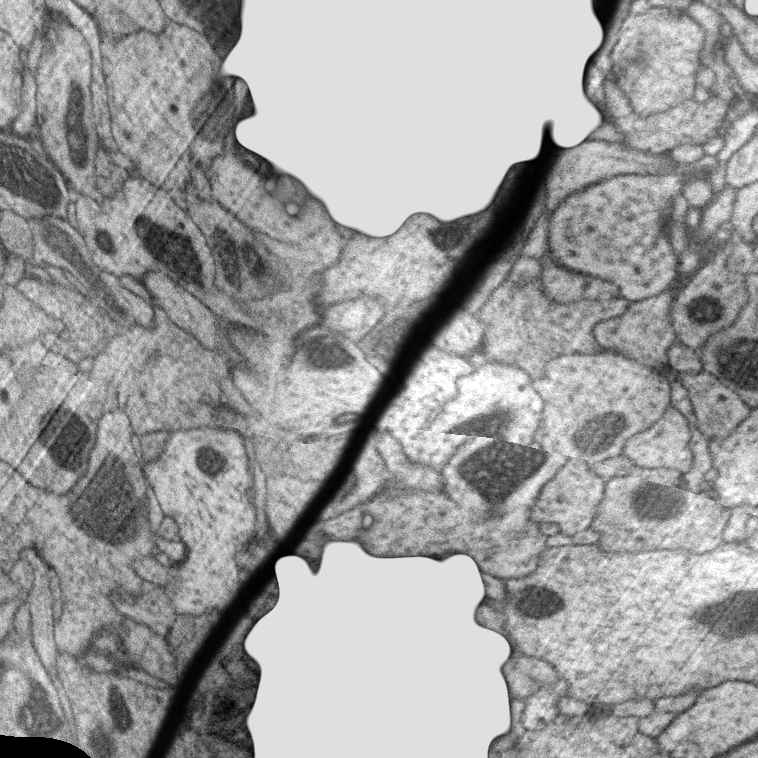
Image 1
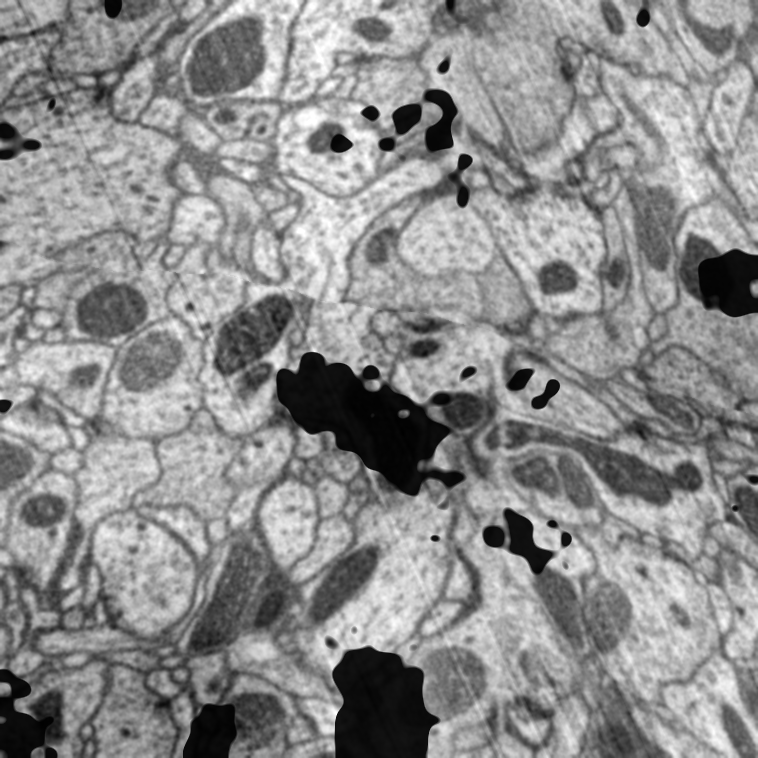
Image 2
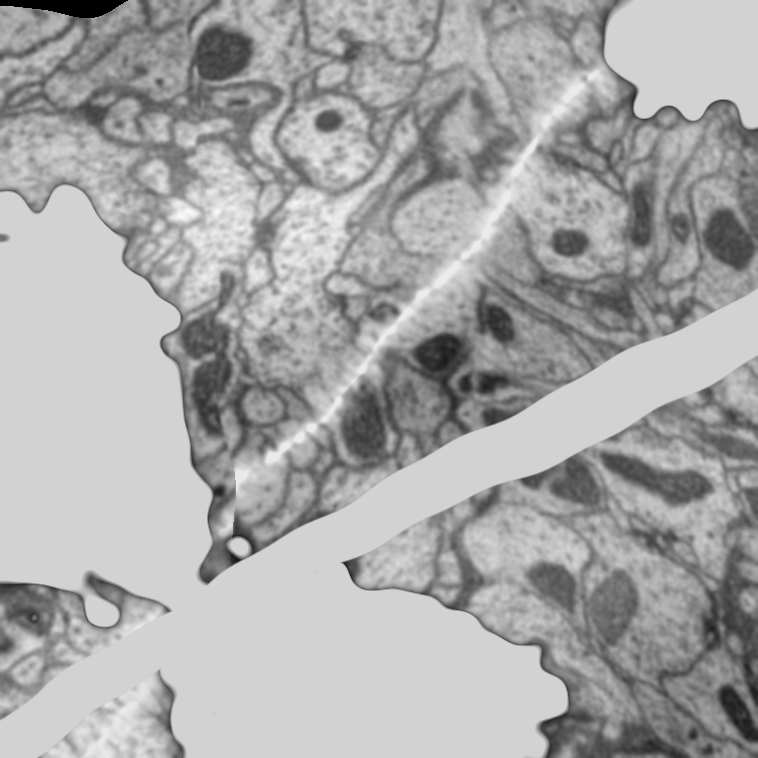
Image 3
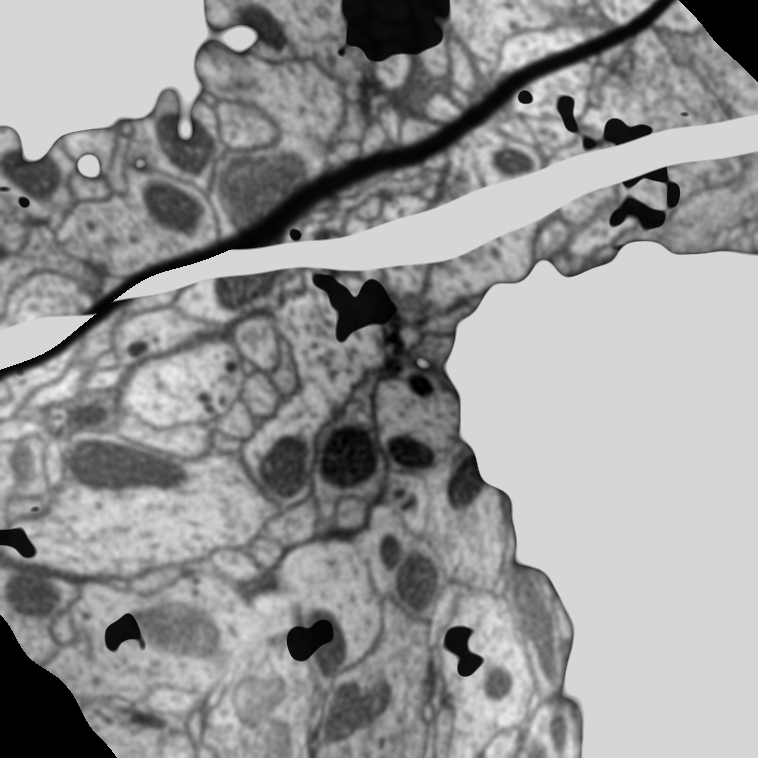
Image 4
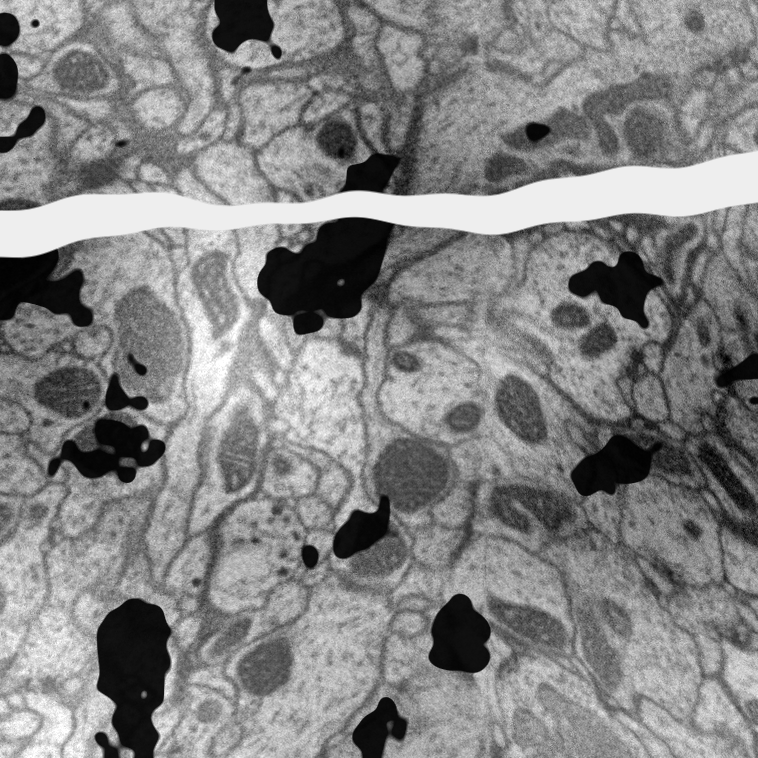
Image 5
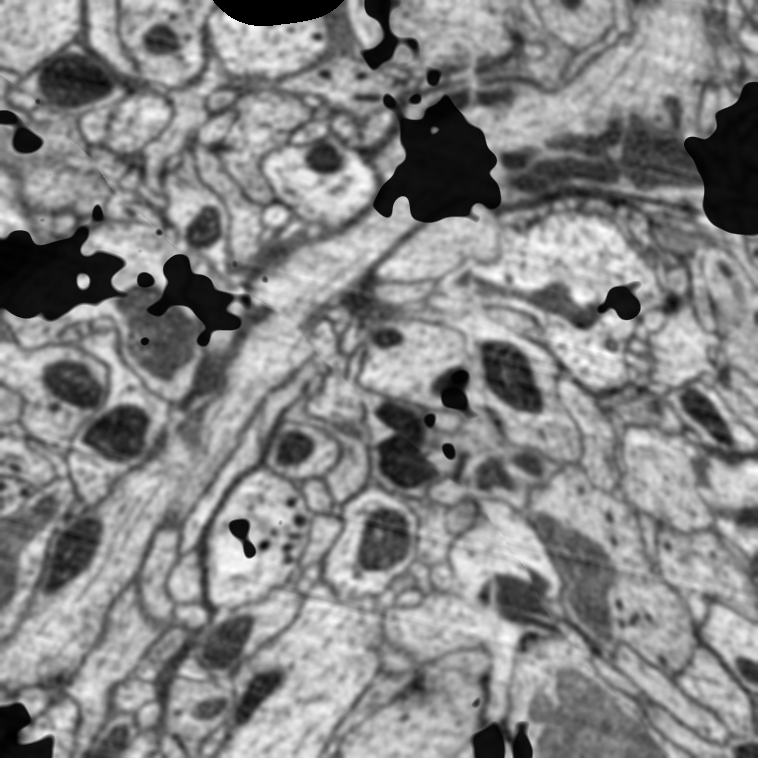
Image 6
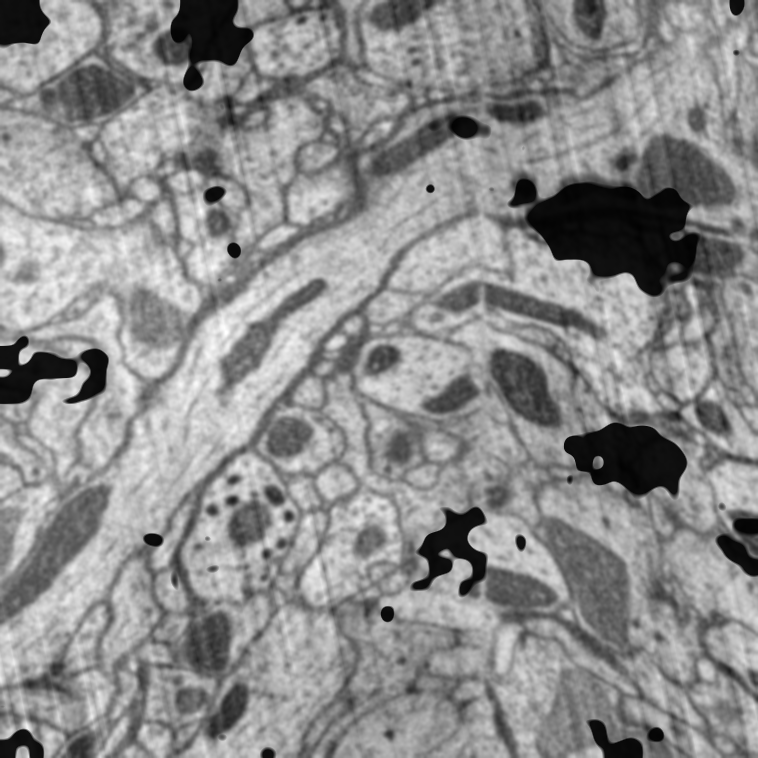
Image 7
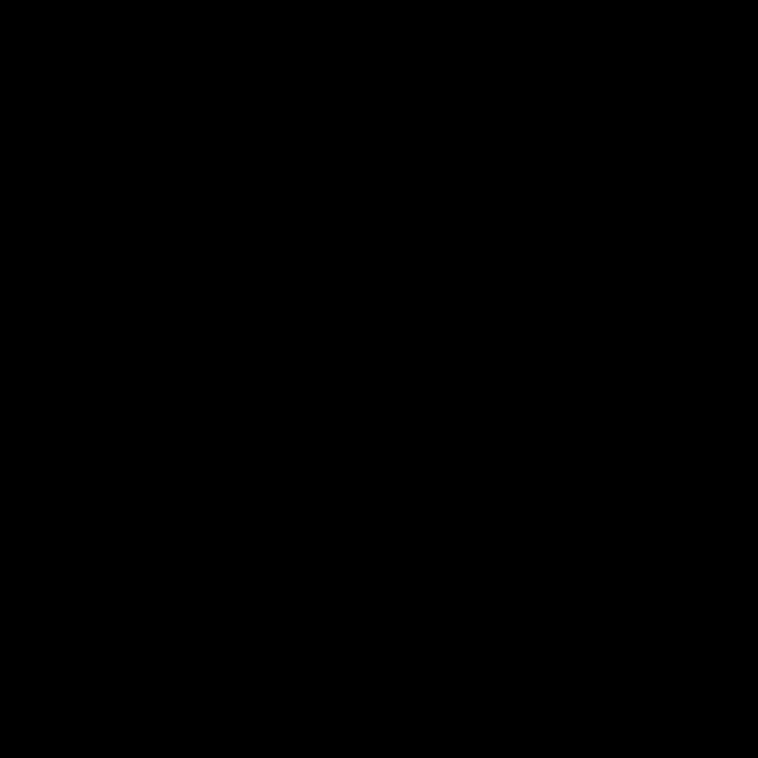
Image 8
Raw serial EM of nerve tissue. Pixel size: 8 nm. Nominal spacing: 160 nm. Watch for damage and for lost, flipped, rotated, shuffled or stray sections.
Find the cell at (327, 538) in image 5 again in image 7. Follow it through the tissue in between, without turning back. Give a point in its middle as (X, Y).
(309, 536)

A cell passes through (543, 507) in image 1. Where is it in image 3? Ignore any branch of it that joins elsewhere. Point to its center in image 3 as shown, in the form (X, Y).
(222, 231)

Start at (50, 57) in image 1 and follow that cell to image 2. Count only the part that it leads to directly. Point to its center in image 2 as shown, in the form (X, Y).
(751, 592)

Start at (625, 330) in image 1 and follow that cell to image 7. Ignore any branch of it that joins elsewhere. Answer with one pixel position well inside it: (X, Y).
(103, 434)

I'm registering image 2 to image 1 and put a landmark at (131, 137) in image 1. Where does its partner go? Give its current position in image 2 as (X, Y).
(673, 576)

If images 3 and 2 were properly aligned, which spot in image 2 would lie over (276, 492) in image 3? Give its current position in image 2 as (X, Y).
(303, 546)

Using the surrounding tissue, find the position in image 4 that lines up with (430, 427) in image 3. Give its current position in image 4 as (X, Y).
(344, 498)

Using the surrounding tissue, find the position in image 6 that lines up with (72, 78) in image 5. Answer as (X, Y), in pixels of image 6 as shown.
(63, 85)

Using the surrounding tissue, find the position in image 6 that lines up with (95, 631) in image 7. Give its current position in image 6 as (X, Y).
(106, 642)

